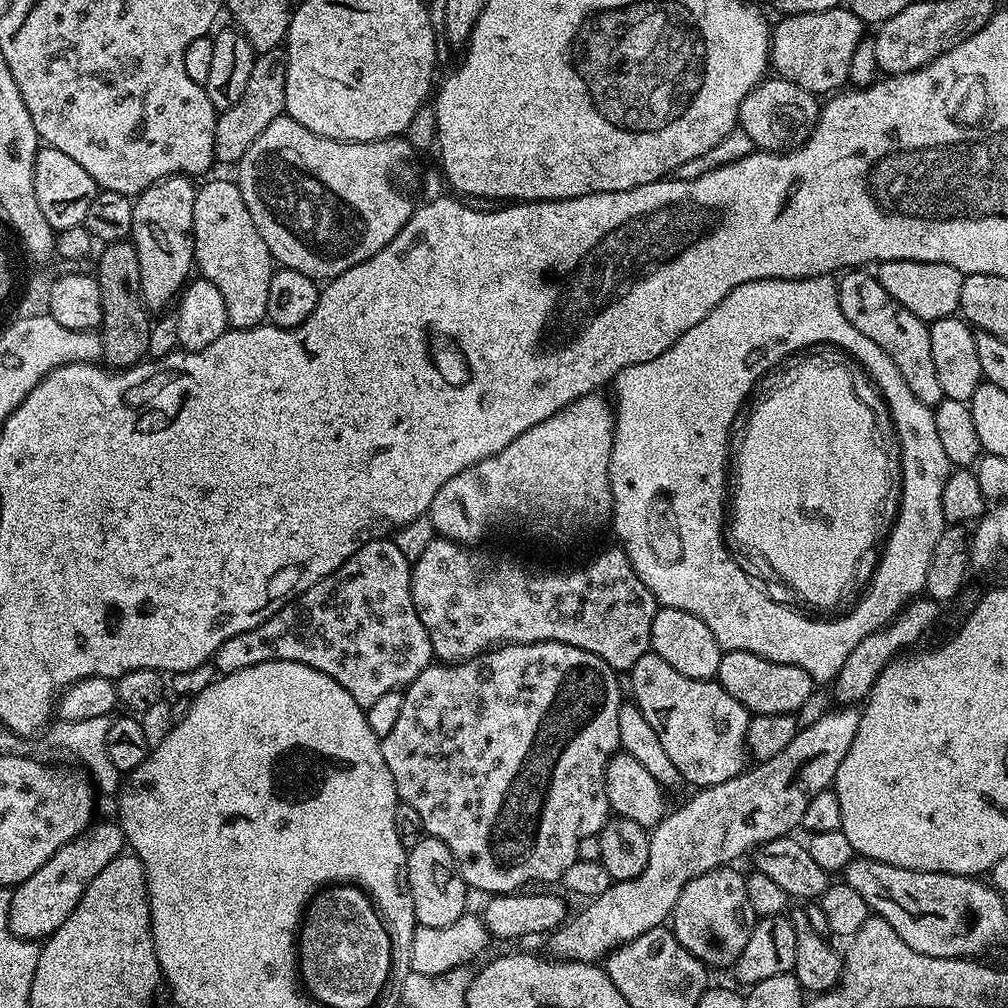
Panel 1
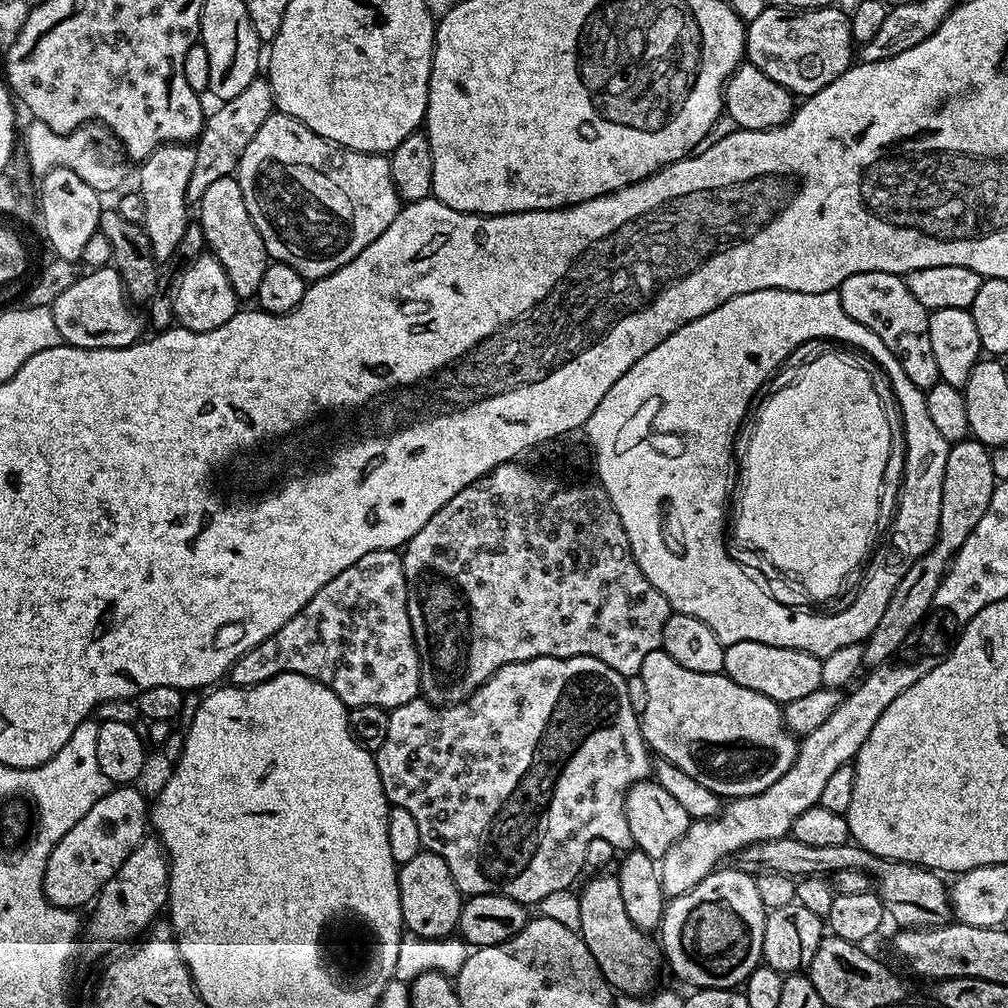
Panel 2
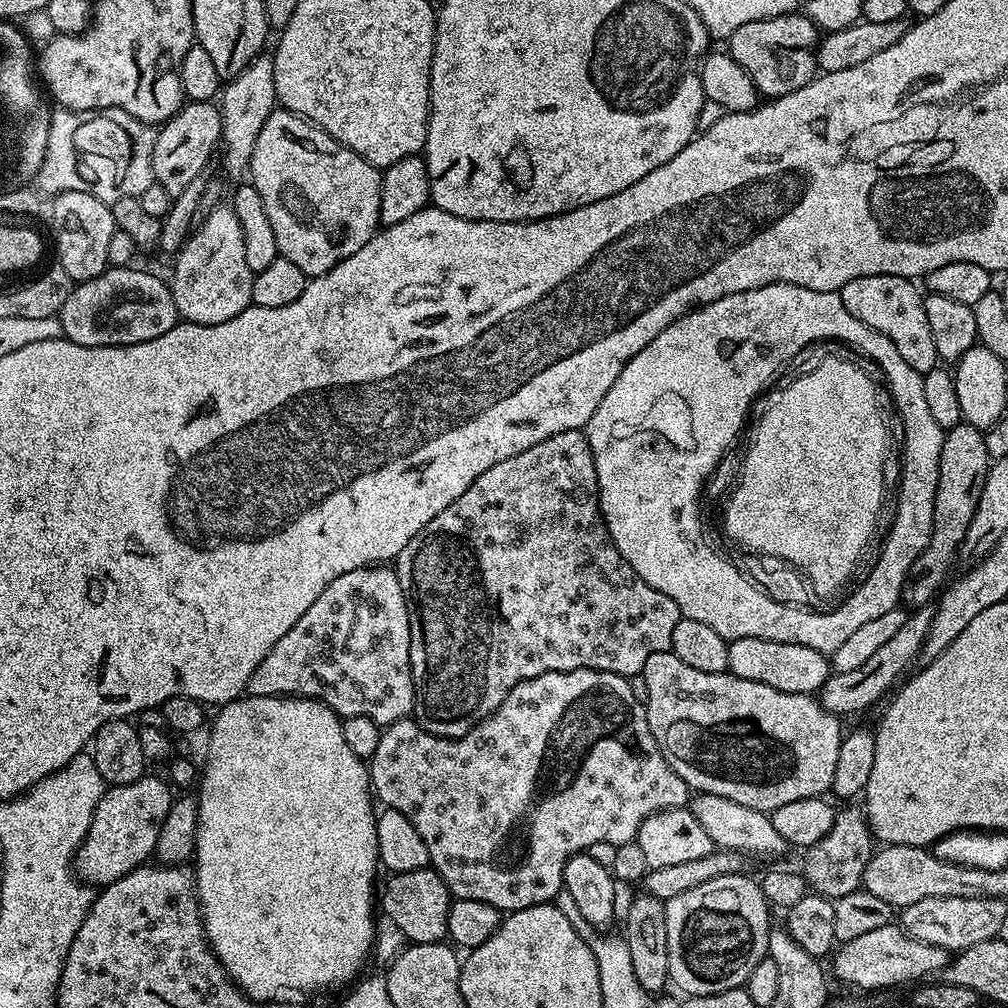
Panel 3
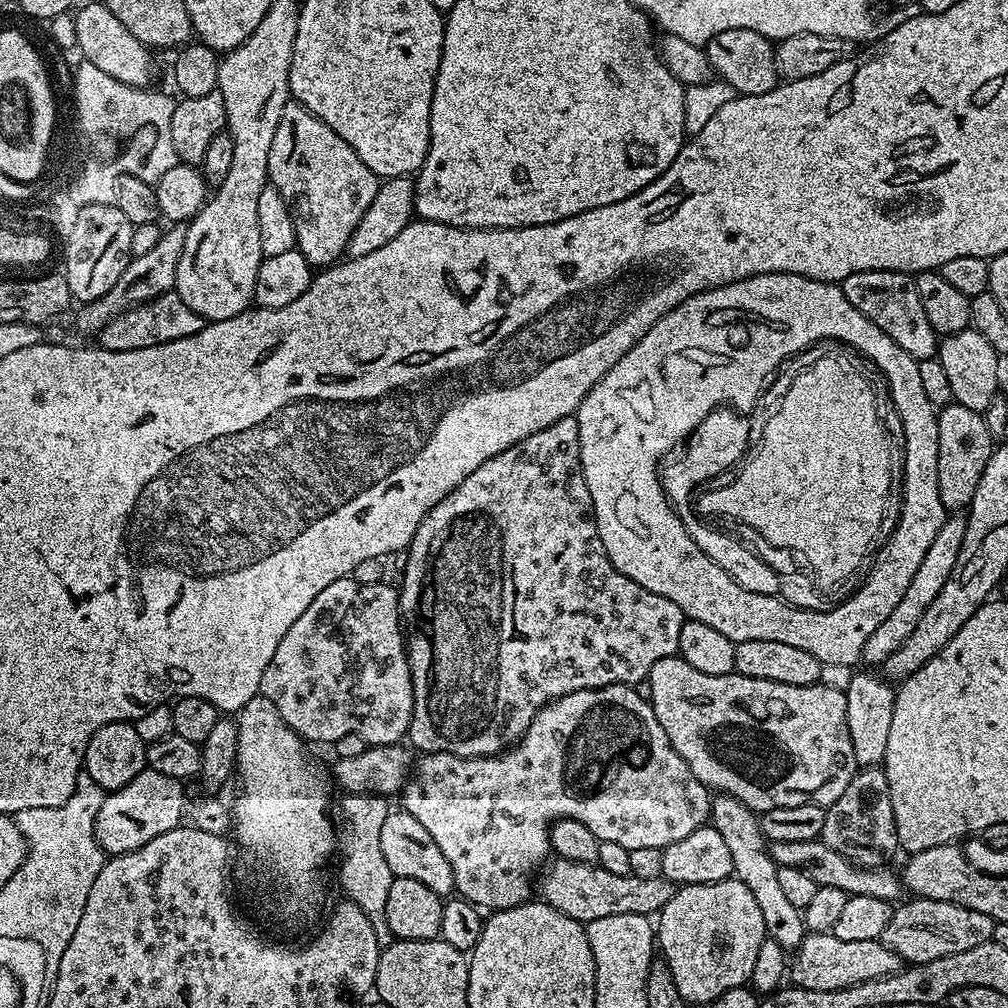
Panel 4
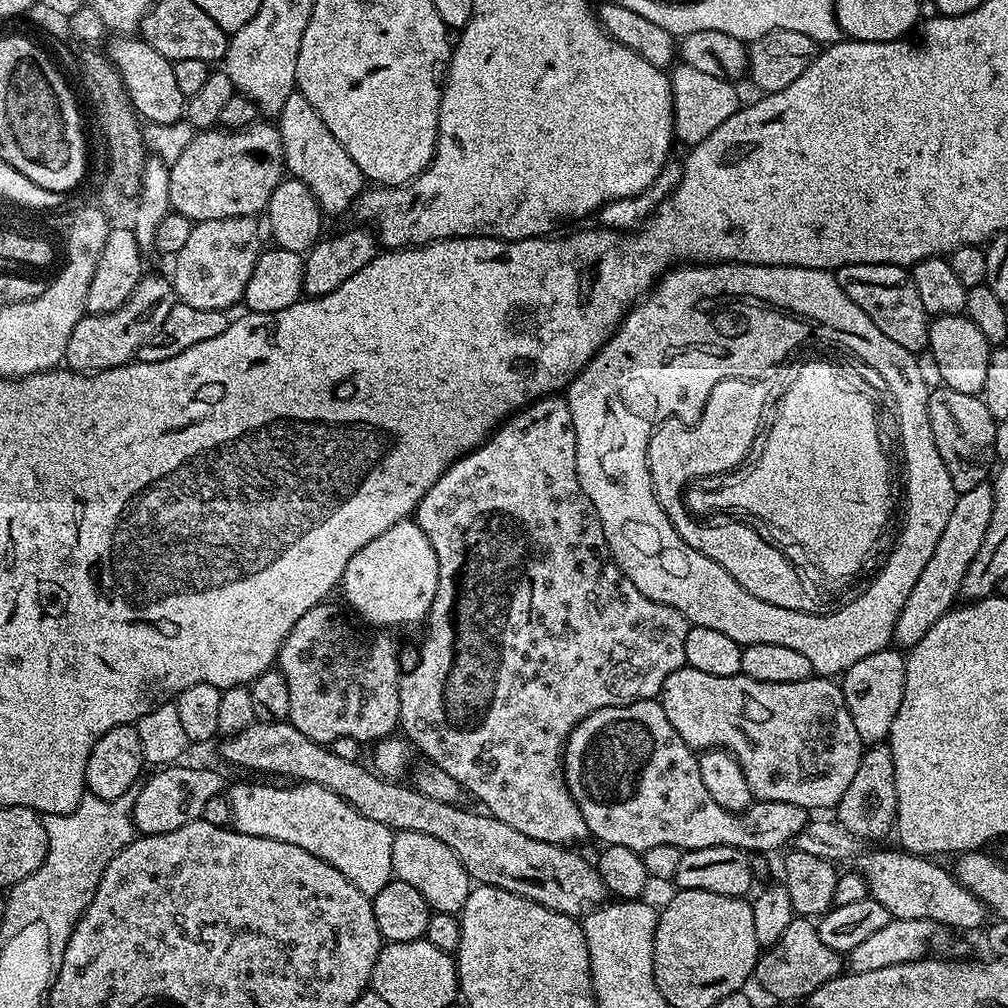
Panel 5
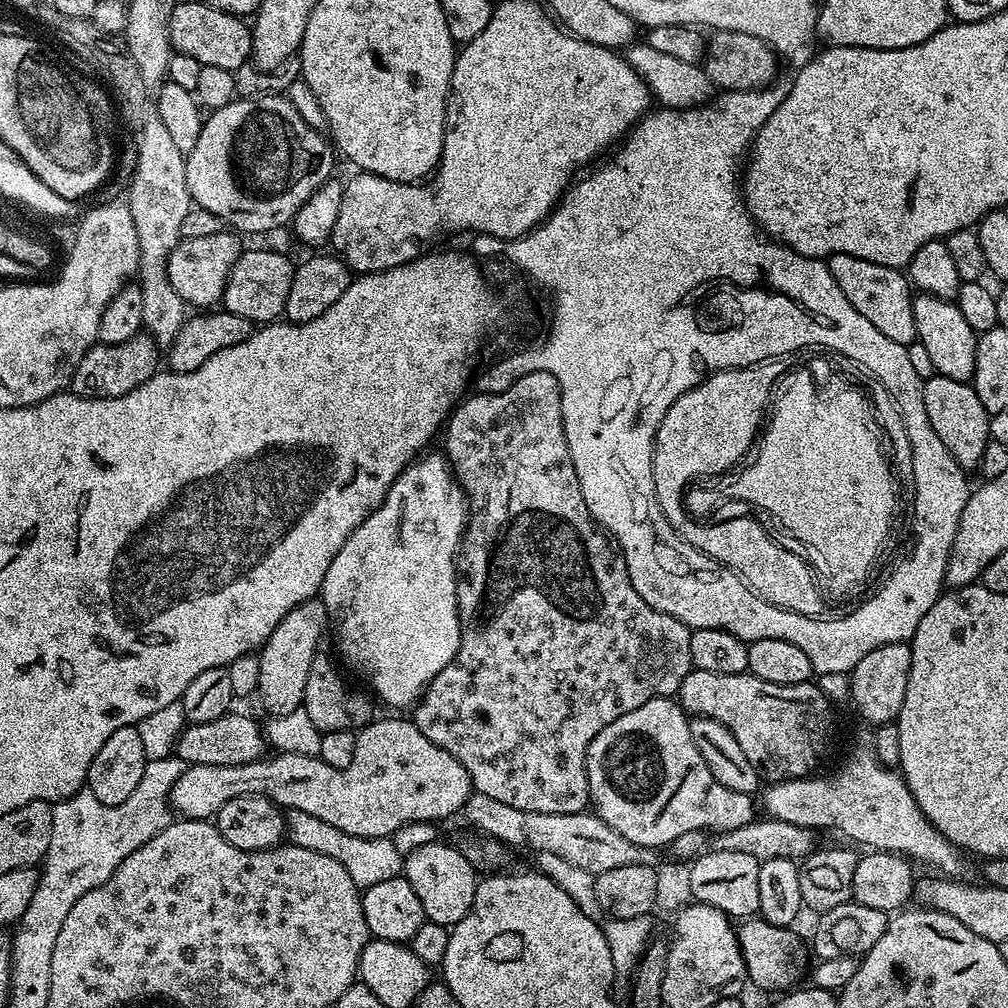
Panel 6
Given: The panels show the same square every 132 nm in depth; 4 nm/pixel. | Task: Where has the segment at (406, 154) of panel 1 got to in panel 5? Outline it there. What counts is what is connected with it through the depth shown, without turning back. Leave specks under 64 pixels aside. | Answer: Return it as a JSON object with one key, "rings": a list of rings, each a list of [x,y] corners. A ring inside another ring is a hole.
{"rings":[[[298,90],[286,98],[286,106],[282,106],[278,117],[278,144],[282,149],[282,164],[288,168],[295,179],[301,180],[316,195],[320,211],[325,217],[340,216],[348,207],[359,201],[366,190],[366,181],[362,170],[342,150],[338,138],[326,130],[326,122],[318,118],[314,106],[306,102],[306,98]]]}

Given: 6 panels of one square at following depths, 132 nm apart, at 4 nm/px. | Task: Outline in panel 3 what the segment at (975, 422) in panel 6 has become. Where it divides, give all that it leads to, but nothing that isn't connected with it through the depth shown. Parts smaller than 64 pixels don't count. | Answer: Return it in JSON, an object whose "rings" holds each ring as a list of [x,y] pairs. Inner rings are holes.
{"rings":[[[962,422],[945,431],[942,458],[938,462],[938,490],[934,494],[934,522],[930,542],[926,550],[922,550],[918,558],[914,558],[914,566],[900,595],[901,601],[909,609],[931,605],[937,593],[945,587],[944,579],[947,578],[956,555],[961,555],[966,530],[970,530],[974,510],[978,510],[978,498],[982,498],[982,486],[986,486],[989,467],[984,432],[981,429]]]}

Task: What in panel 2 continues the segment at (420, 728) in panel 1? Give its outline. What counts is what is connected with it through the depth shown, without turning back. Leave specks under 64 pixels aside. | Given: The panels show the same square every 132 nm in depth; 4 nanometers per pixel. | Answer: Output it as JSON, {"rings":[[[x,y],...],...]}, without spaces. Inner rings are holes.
{"rings":[[[547,656],[546,658],[534,658],[526,662],[514,662],[513,664],[502,666],[485,684],[475,688],[465,700],[452,702],[447,706],[437,706],[426,699],[417,698],[388,712],[390,727],[386,729],[386,738],[382,741],[382,746],[374,753],[376,765],[378,766],[378,778],[382,778],[382,790],[386,794],[391,807],[407,810],[414,817],[414,822],[418,826],[418,838],[423,851],[438,854],[438,858],[442,858],[446,862],[446,866],[450,866],[450,874],[454,878],[454,882],[461,894],[465,897],[477,896],[478,894],[498,894],[506,898],[514,898],[522,905],[533,906],[532,904],[546,899],[547,896],[554,895],[555,892],[563,894],[573,887],[572,883],[579,878],[580,871],[585,871],[586,846],[590,846],[590,842],[594,842],[594,838],[606,838],[606,842],[610,842],[610,846],[614,846],[617,850],[628,850],[633,847],[630,826],[626,822],[624,799],[630,790],[630,786],[634,786],[639,780],[649,779],[650,773],[654,768],[654,760],[650,755],[647,742],[644,741],[644,735],[640,729],[638,708],[637,705],[632,705],[632,696],[628,693],[628,684],[629,681],[622,674],[618,674],[618,670],[610,670],[610,666],[606,666],[606,662],[602,662],[593,656],[575,656],[574,658],[550,658]]]}

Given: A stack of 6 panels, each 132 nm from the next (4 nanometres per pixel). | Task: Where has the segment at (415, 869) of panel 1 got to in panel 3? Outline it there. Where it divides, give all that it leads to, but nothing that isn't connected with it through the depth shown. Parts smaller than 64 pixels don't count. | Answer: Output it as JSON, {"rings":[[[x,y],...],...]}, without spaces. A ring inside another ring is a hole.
{"rings":[[[419,868],[409,872],[398,872],[387,877],[388,885],[384,888],[383,915],[398,930],[402,930],[405,941],[413,944],[439,944],[448,934],[448,911],[453,897],[446,882],[435,868]]]}

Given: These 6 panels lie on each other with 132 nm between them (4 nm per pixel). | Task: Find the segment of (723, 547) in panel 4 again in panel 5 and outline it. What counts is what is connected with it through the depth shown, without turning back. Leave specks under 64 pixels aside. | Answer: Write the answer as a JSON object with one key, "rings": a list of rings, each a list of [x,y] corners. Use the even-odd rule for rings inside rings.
{"rings":[[[763,379],[723,380],[714,386],[714,390],[710,390],[710,398],[697,420],[688,423],[673,418],[658,424],[648,443],[652,489],[680,537],[694,550],[706,554],[706,558],[718,562],[718,566],[722,566],[722,570],[726,570],[726,574],[730,574],[738,586],[754,594],[754,598],[770,602],[770,606],[786,606],[786,610],[810,612],[808,596],[800,592],[800,579],[791,560],[787,560],[774,546],[762,542],[762,538],[758,538],[758,534],[747,523],[732,524],[729,528],[707,528],[704,525],[707,523],[694,518],[688,511],[682,495],[686,485],[692,482],[687,480],[695,476],[719,477],[731,473],[749,459],[748,451],[756,435],[757,440],[761,435],[760,419],[768,404],[768,388],[764,383]]]}

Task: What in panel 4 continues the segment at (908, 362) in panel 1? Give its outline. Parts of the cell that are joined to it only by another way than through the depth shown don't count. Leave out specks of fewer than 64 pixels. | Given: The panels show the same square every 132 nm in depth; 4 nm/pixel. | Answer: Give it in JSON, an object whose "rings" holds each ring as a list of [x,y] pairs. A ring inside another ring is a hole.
{"rings":[[[870,270],[869,272],[855,272],[842,282],[846,298],[850,298],[850,306],[854,310],[862,310],[882,334],[894,338],[906,354],[915,360],[930,360],[937,355],[938,337],[934,326],[926,319],[922,311],[922,301],[918,298],[915,279],[907,272],[891,272],[890,270]]]}

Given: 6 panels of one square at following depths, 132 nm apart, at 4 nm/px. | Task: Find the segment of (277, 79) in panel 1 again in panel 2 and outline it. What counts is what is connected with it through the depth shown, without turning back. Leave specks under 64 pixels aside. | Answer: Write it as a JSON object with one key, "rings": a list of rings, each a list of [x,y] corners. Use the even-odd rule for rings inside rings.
{"rings":[[[257,78],[238,94],[238,98],[230,98],[223,101],[219,106],[207,113],[204,128],[194,141],[196,153],[194,154],[194,170],[190,174],[190,186],[186,186],[186,194],[189,201],[199,202],[202,194],[218,178],[226,178],[235,173],[236,167],[240,165],[240,159],[246,146],[258,134],[262,122],[270,118],[274,111],[274,94],[272,87],[268,85],[267,79]]]}

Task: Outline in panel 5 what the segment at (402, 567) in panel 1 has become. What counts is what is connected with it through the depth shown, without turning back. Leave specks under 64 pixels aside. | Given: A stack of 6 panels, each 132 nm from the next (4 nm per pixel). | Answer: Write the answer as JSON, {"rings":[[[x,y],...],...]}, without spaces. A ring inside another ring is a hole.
{"rings":[[[325,602],[314,606],[310,610],[306,610],[306,614],[302,614],[302,618],[298,618],[298,622],[294,622],[294,626],[290,630],[290,634],[284,640],[283,646],[280,648],[278,657],[278,671],[286,678],[286,690],[290,690],[290,698],[286,701],[287,719],[298,730],[302,730],[302,734],[306,734],[308,740],[313,740],[325,746],[331,746],[334,738],[354,738],[361,742],[375,742],[383,740],[385,736],[393,735],[397,731],[400,722],[400,678],[402,675],[402,667],[396,661],[396,648],[392,644],[372,644],[365,652],[360,652],[355,656],[352,648],[348,644],[344,644],[340,648],[340,639],[344,636],[344,620],[340,617],[338,609],[332,605],[332,602]]]}

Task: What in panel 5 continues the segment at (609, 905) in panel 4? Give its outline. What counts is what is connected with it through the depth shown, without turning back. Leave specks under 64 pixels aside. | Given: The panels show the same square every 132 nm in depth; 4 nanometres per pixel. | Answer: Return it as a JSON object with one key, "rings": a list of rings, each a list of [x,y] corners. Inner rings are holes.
{"rings":[[[260,720],[246,726],[246,730],[238,734],[223,737],[219,742],[221,743],[221,758],[236,768],[249,768],[252,772],[269,772],[272,775],[269,777],[272,778],[293,776],[291,779],[296,782],[326,786],[326,790],[341,796],[347,804],[354,806],[362,814],[366,814],[366,818],[374,818],[374,822],[382,822],[382,826],[396,832],[430,834],[430,838],[438,838],[438,842],[446,842],[446,846],[450,846],[450,850],[458,854],[462,866],[477,885],[489,884],[515,896],[526,898],[530,902],[538,902],[555,912],[577,918],[601,907],[609,895],[608,887],[602,882],[595,863],[591,859],[587,860],[586,857],[579,856],[571,847],[530,838],[522,834],[522,830],[514,830],[514,826],[506,826],[506,822],[489,816],[483,811],[480,811],[481,813],[467,812],[466,807],[459,804],[447,804],[435,798],[428,798],[415,786],[407,788],[406,785],[400,784],[404,782],[393,782],[377,774],[371,767],[363,768],[360,760],[346,762],[346,758],[338,758],[338,754],[334,754],[331,747],[308,740],[306,734],[302,734],[302,730],[298,730],[290,722]]]}

